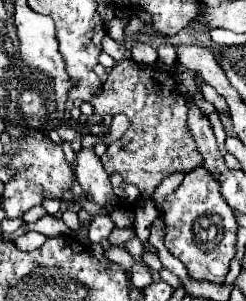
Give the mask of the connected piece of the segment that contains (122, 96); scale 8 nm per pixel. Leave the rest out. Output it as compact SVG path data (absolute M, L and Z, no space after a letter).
M121 59L103 83L101 95L93 101L93 115L86 123L103 122L104 115L127 115L131 125L127 133L113 145L107 147L105 155L101 157L103 167L109 175L119 173L125 183L133 183L141 195L151 197L155 187L171 173L187 173L195 167L203 165L203 157L197 149L197 143L187 127L189 103L187 95L191 95L191 103L203 115L211 115L215 107L207 103L195 83L195 73L181 71L171 75L161 71L153 65L141 65L133 59Z

